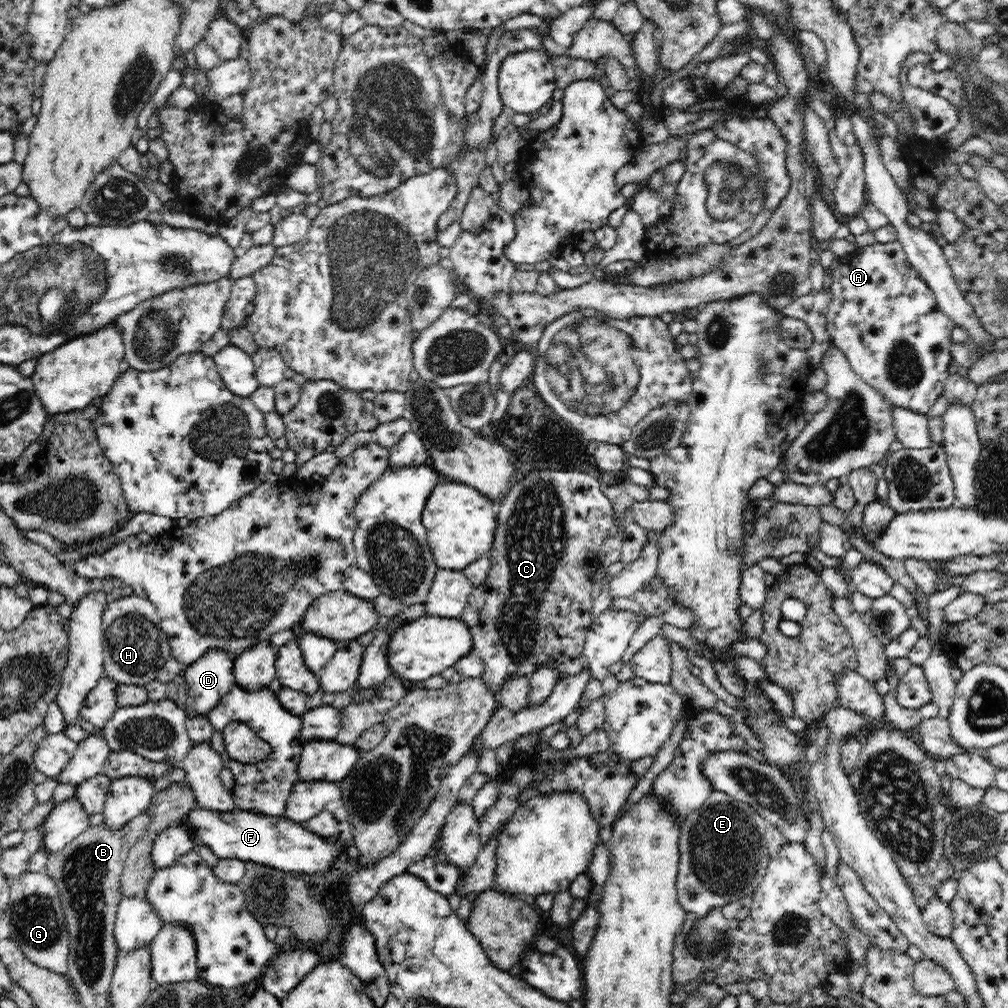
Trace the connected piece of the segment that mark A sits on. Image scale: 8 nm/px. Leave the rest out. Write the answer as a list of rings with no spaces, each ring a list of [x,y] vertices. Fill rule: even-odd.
[[[896,240],[886,244],[874,243],[862,247],[857,253],[847,257],[840,265],[833,267],[830,274],[832,283],[829,291],[830,301],[828,304],[828,312],[826,313],[826,320],[827,331],[829,332],[832,345],[840,349],[844,355],[846,355],[846,359],[850,361],[852,370],[860,376],[869,387],[880,392],[885,400],[893,404],[894,407],[900,407],[927,415],[934,402],[936,402],[936,398],[942,394],[944,382],[950,375],[948,373],[948,366],[950,366],[950,360],[953,359],[950,354],[950,348],[952,343],[951,335],[955,322],[940,310],[937,300],[935,299],[935,294],[924,280],[921,279],[919,272],[914,270],[914,267],[908,262],[900,241]]]

